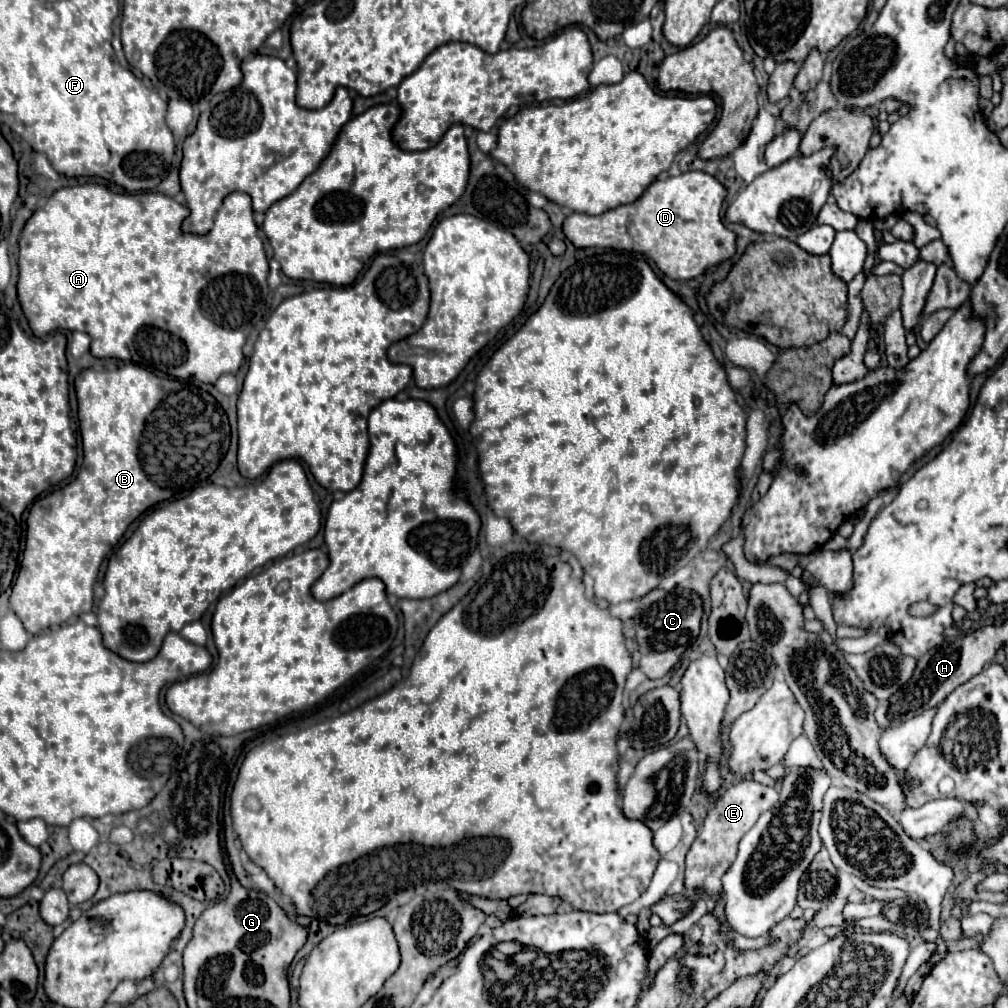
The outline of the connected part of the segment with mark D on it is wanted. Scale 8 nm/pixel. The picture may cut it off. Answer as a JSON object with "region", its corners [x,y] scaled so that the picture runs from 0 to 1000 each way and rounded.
{"region":[[[680,171],[648,179],[630,202],[612,204],[594,214],[566,212],[557,228],[570,246],[606,246],[644,254],[668,278],[684,278],[729,252],[729,232],[715,220],[719,185],[699,171]]]}

